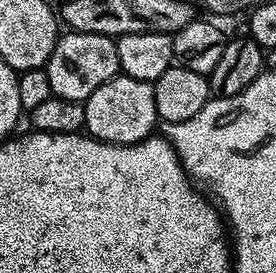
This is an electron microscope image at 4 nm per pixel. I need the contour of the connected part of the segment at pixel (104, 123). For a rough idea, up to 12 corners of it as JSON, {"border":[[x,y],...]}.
{"border":[[118,76],[83,102],[98,141],[135,145],[160,120],[150,81]]}

